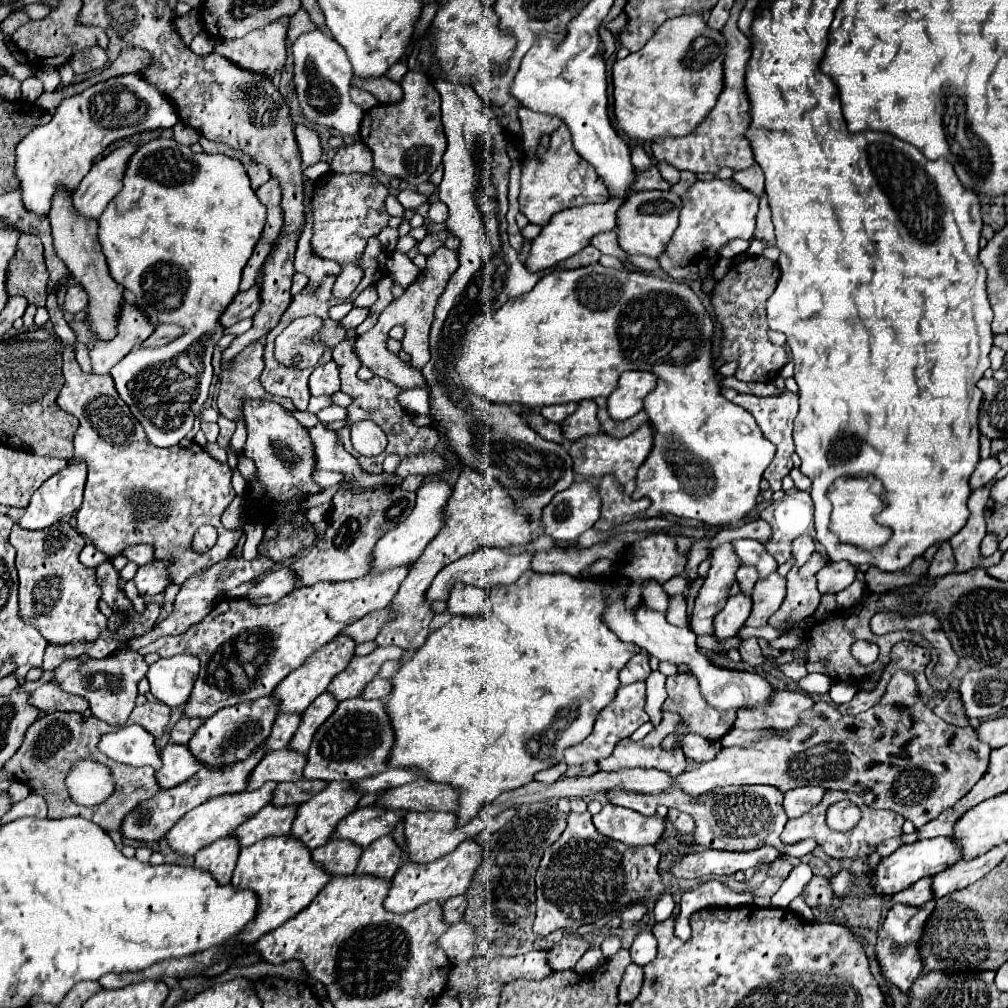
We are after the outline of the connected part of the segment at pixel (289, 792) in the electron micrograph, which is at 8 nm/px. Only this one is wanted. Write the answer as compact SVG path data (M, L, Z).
M301 779L301 781L289 781L279 783L273 793L273 805L293 805L293 803L305 803L315 793L321 793L327 787L327 781L317 779Z

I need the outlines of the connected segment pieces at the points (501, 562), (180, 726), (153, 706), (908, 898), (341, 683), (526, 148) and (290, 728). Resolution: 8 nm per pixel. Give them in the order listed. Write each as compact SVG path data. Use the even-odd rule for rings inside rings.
M483 547L483 549L479 549L479 551L475 551L475 553L467 555L467 557L461 557L461 559L457 559L457 561L449 563L447 567L443 567L443 569L435 575L431 587L427 589L427 593L425 593L425 603L431 605L431 603L435 603L435 601L447 601L447 597L449 597L455 581L469 583L469 585L477 585L477 587L485 587L487 591L489 591L493 585L497 585L497 583L501 583L501 585L513 583L513 581L517 581L517 577L519 577L521 573L525 573L525 571L531 569L533 555L535 555L535 553L511 555L511 553L507 553L503 547Z
M183 717L171 731L171 743L189 743L189 739L195 735L197 727L203 725L205 719L197 719L197 717Z
M149 701L149 703L137 707L137 709L131 713L127 725L129 725L129 723L137 723L137 725L141 725L143 729L151 731L151 735L153 735L155 739L159 739L159 737L165 733L165 727L167 727L167 723L169 723L169 717L171 717L171 709L169 709L165 703Z
M925 877L925 879L919 879L917 883L913 883L911 887L899 891L893 895L893 903L907 903L907 905L925 905L927 901L935 899L933 897L933 891L931 891L931 877Z
M377 647L365 657L353 657L353 661L341 671L329 685L329 691L339 699L351 699L361 695L365 685L379 673L387 659L401 659L405 651L399 647Z
M525 107L519 109L519 121L523 127L523 153L527 159L533 159L541 137L551 135L553 129L561 127L561 123L563 123L563 119L559 119L555 115L545 115L539 111L525 109Z
M281 713L273 725L271 735L265 741L265 749L267 751L275 751L275 749L283 749L289 745L289 741L295 735L295 729L299 727L299 715L297 713Z

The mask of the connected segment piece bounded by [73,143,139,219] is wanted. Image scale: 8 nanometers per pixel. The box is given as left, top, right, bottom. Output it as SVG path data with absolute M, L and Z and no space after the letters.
M127 143L123 147L117 147L111 155L103 157L91 167L89 175L83 177L73 195L73 205L79 213L97 219L105 211L107 203L121 191L123 173L137 149L137 145Z

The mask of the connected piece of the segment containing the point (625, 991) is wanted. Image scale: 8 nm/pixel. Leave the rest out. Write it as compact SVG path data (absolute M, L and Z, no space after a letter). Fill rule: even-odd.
M631 963L623 975L621 985L619 985L619 1001L631 1003L637 997L641 983L643 983L643 967Z

